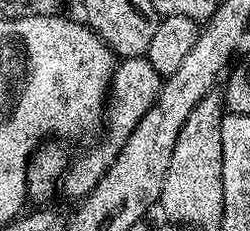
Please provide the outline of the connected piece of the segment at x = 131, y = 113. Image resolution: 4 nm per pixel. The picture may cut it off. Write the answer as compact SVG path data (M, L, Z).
M145 56L127 57L116 62L113 79L109 83L107 108L103 114L105 138L95 142L90 149L83 150L78 157L74 156L70 160L69 168L66 169L63 178L63 193L69 197L77 197L76 199L89 196L89 192L100 183L105 172L111 167L111 163L115 163L123 143L127 143L127 135L135 131L139 119L157 102L162 80Z

